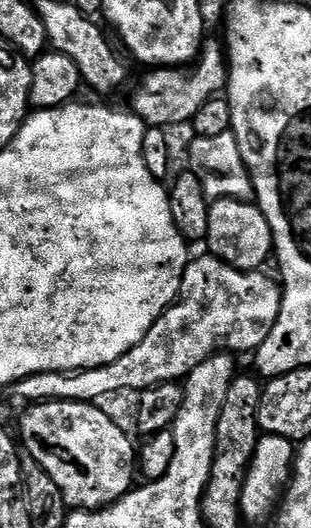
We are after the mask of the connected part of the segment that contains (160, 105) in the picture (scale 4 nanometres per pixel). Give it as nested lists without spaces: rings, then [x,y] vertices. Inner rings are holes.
[[[207,40],[197,61],[193,62],[194,73],[186,73],[182,67],[154,67],[142,77],[142,82],[134,89],[130,101],[132,112],[147,127],[162,125],[182,125],[193,122],[196,111],[204,107],[212,98],[219,96],[228,85],[228,62],[223,46]]]

